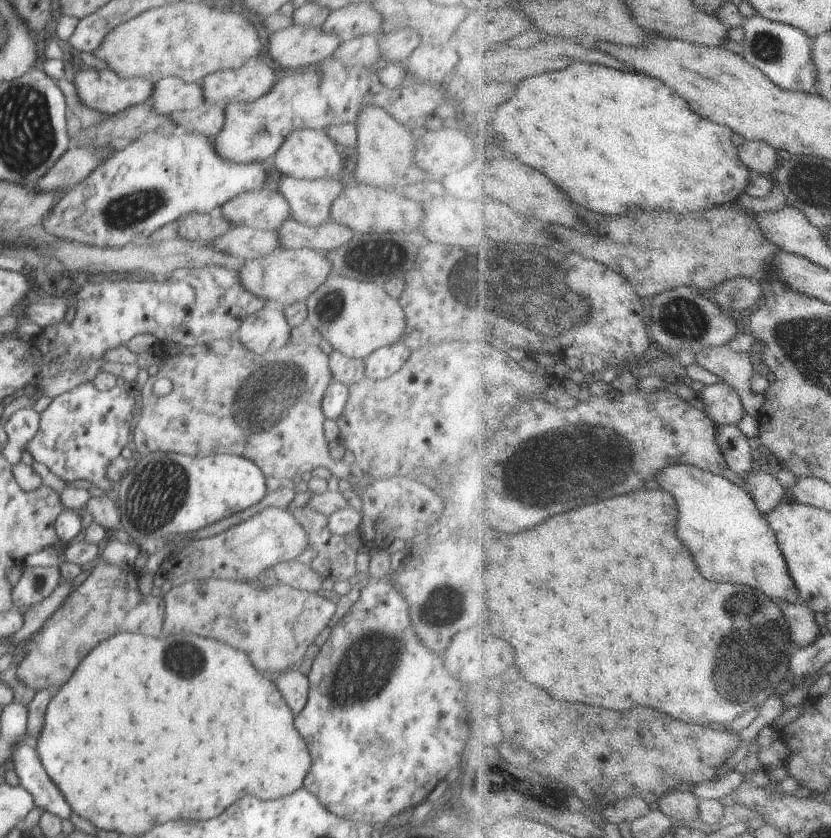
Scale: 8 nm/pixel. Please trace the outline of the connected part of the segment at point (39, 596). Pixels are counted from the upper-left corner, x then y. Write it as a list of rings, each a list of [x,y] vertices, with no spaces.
[[[26,566],[11,597],[14,608],[26,608],[45,602],[61,581],[59,568],[55,566]]]

